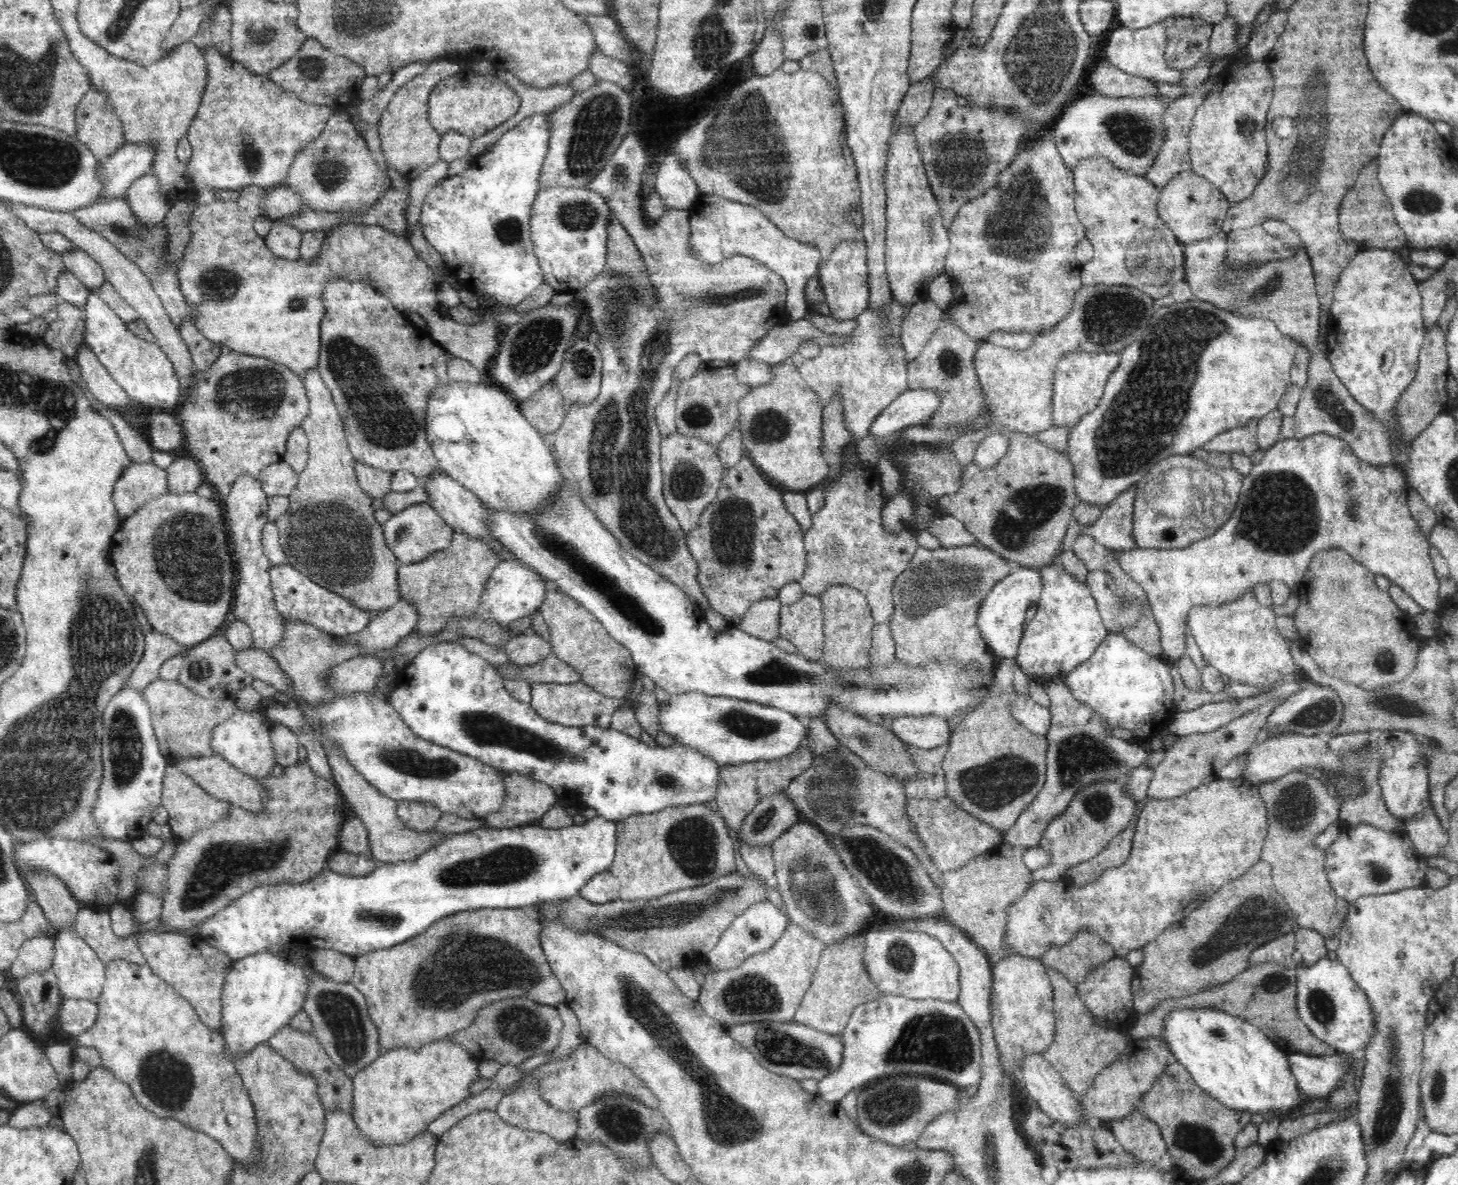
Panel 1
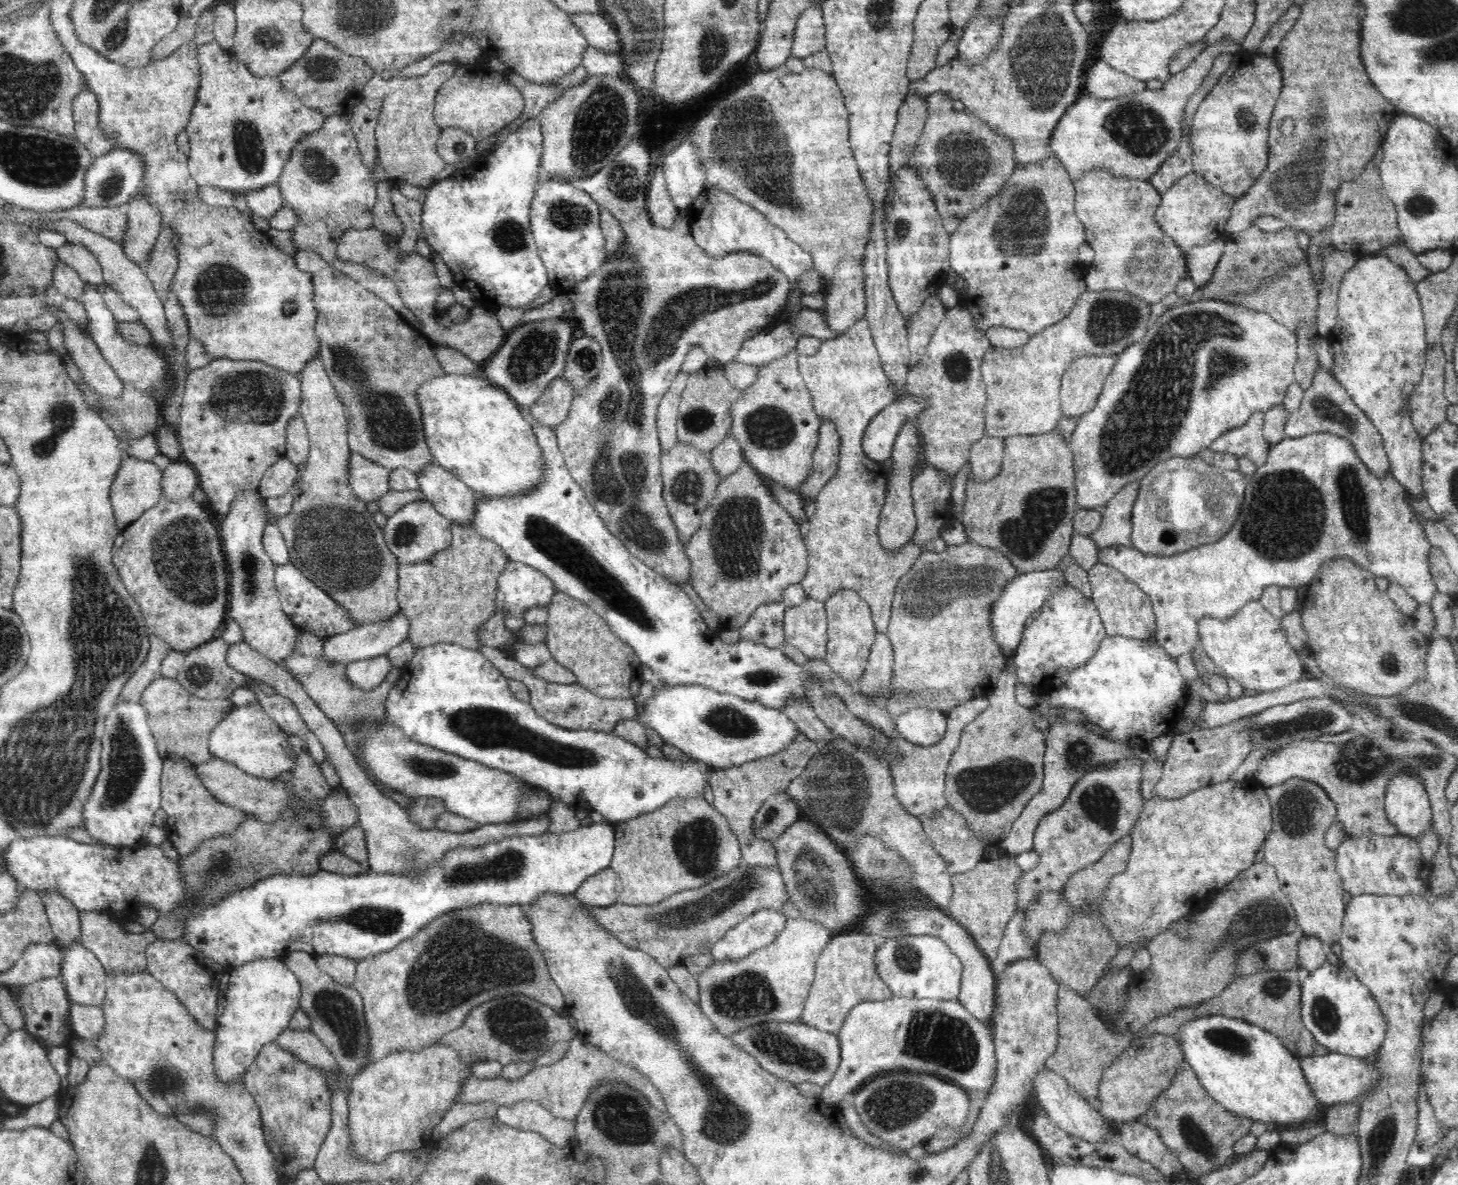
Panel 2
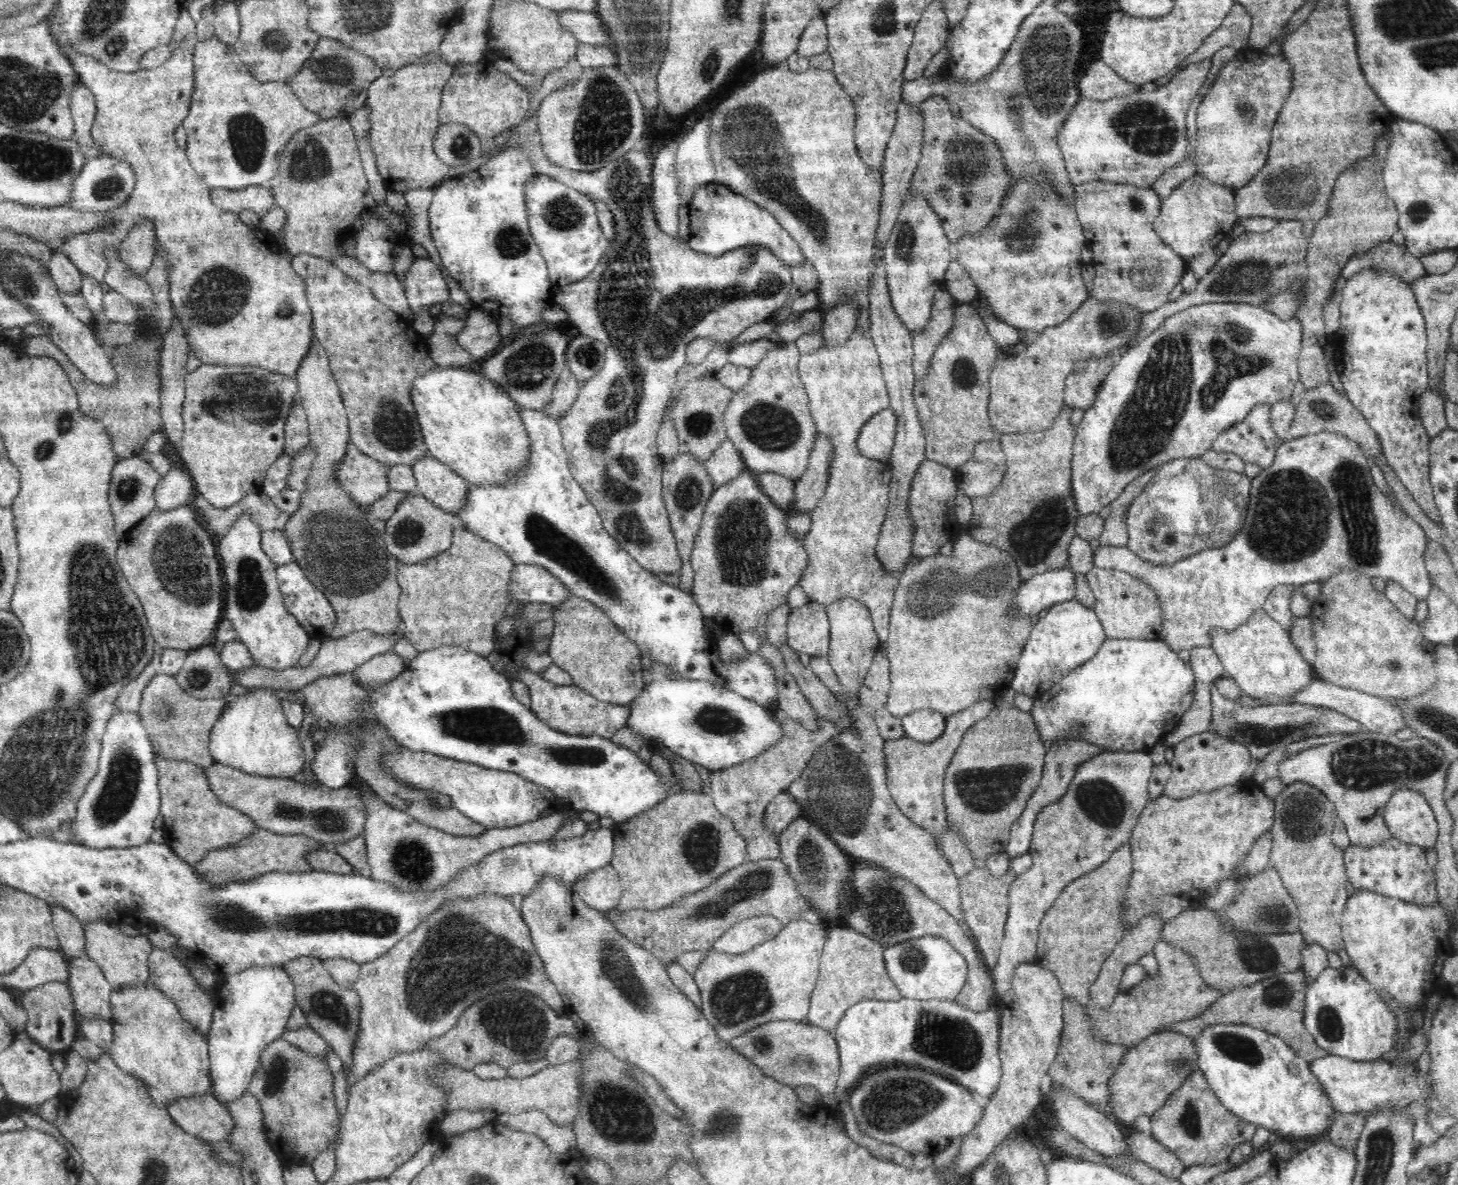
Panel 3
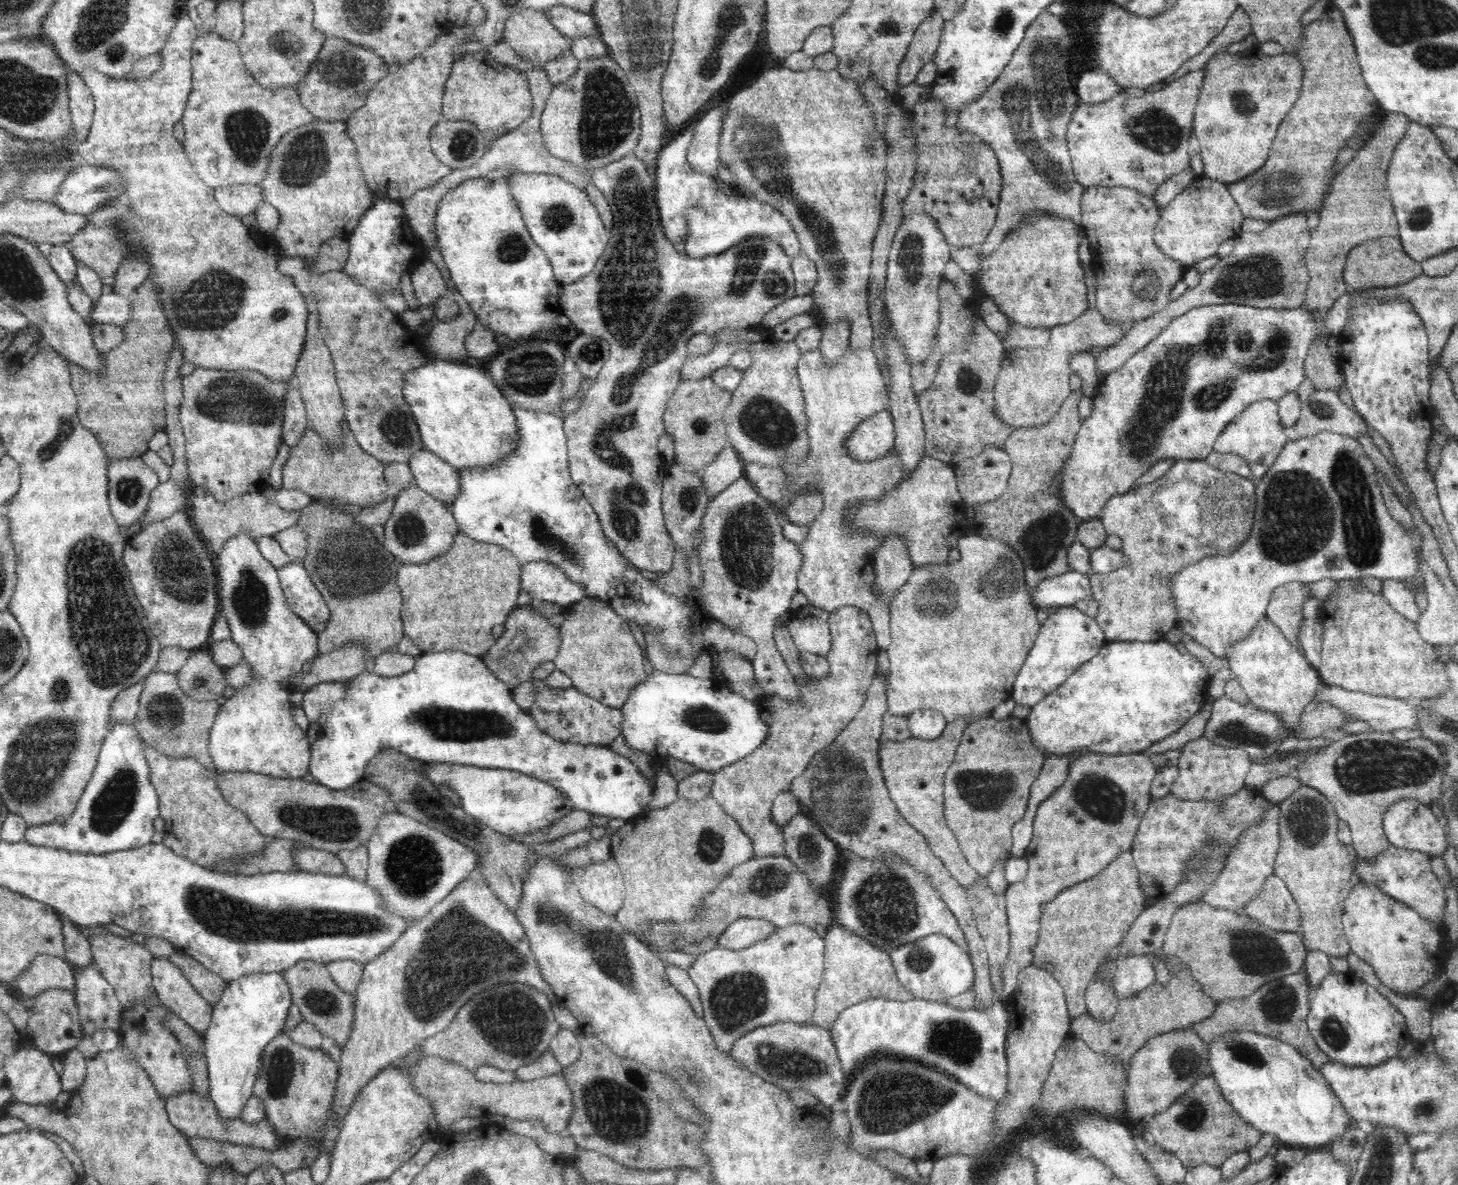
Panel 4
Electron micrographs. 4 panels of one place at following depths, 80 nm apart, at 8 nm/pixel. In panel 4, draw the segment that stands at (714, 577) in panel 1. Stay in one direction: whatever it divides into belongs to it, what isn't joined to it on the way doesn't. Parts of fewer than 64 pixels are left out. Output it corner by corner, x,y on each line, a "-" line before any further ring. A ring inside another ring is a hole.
744,475
736,482
726,486
712,502
709,502
699,531
700,567
704,571
702,580
702,605
708,616
718,620
734,633
752,639
757,645
757,656
752,664
755,678
768,694
778,694
786,701
797,699
798,683
790,673
784,657
775,644
775,625
777,620
790,611
790,600
797,591
797,574
802,557
799,545
786,540
779,515
775,513
772,502
759,494
755,485

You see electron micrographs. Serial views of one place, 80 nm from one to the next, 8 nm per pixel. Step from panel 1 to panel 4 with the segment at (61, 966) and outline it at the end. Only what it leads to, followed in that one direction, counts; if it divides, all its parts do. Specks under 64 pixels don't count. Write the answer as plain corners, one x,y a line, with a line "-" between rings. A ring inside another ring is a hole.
93,967
75,969
79,1019
85,1036
96,1030
120,1030
124,1008
113,986

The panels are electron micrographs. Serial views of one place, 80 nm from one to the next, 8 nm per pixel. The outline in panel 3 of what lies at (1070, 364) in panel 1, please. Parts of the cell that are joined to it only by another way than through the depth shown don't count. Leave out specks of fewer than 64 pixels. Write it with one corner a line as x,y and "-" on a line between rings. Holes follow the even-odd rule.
1106,356
1088,359
1082,372
1072,372
1065,380
1065,405
1073,410
1092,408
1096,395
1114,364

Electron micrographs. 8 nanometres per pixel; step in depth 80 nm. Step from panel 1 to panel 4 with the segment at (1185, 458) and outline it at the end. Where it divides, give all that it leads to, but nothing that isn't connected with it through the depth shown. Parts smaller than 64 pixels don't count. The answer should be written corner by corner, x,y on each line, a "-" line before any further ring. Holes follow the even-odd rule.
1204,458
1202,459
1178,459
1178,462
1164,474
1154,480
1154,482
1146,483
1139,486
1139,489
1125,492
1124,494
1110,497
1106,506
1101,510
1100,516
1098,516
1103,522
1104,528
1108,534
1113,534
1120,538
1122,546
1121,551
1127,556
1127,563
1112,572
1106,572
1106,574
1096,574
1090,569
1087,574
1092,584
1092,594
1098,603
1099,612
1095,619
1100,626
1100,629
1104,632
1106,643
1112,641
1139,641
1139,642
1159,642
1167,637
1167,635
1175,630
1177,623
1179,622
1179,615
1177,614
1176,599
1170,591
1170,578
1180,572
1182,568
1194,564
1194,562
1200,562
1202,558
1206,556
1217,556
1223,553
1224,555
1234,554
1236,550
1240,550
1240,546
1244,546
1244,540
1248,538
1248,534
1252,534
1253,524
1253,511
1254,504
1256,502
1255,483
1247,478
1242,478
1238,474
1234,474
1228,471
1218,470
1216,467
1210,466

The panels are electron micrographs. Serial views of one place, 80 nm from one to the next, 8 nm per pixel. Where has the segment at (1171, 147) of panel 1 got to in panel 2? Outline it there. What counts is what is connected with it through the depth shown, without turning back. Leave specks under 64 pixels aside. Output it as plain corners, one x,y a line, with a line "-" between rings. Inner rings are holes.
1185,114
1180,123
1182,123
1183,128
1183,142
1177,154
1174,154
1174,157
1171,157
1149,181
1161,196
1169,190
1168,188
1174,182
1194,173
1190,128

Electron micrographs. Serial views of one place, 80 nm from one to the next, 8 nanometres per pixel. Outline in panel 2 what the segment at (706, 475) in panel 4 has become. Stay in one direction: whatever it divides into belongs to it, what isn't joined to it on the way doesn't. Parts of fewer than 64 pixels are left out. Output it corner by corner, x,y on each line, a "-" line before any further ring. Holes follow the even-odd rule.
731,432
716,448
711,450
709,455
720,480
734,474
740,468
740,464
745,461
741,446

